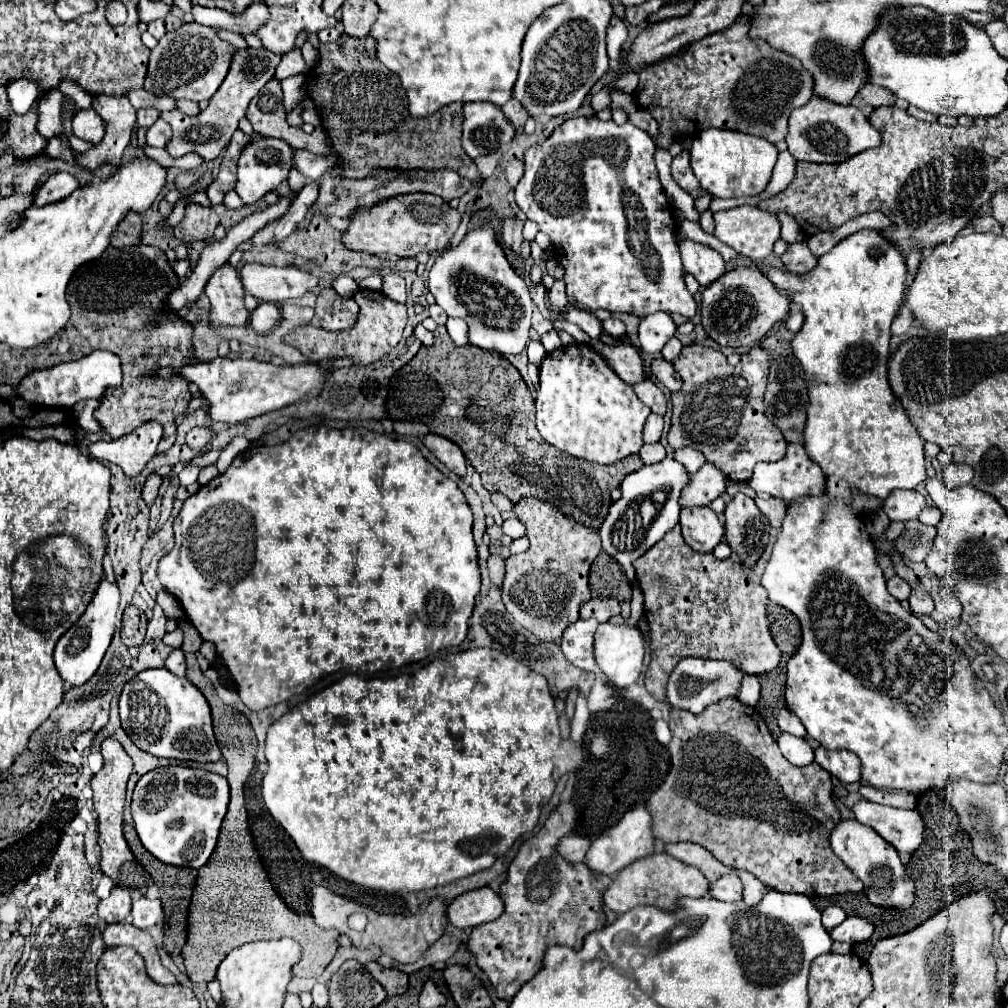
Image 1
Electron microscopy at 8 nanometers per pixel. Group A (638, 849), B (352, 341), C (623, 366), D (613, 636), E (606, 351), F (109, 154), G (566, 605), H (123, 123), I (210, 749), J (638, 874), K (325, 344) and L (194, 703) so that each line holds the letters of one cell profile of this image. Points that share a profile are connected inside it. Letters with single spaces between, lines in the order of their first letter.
A
B K
C E
D
F H
G
I L
J

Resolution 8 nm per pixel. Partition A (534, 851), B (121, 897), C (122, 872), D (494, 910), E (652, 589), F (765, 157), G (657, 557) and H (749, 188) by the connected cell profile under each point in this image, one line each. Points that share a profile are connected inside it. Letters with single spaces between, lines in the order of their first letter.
A
B
C
D
E G
F H

